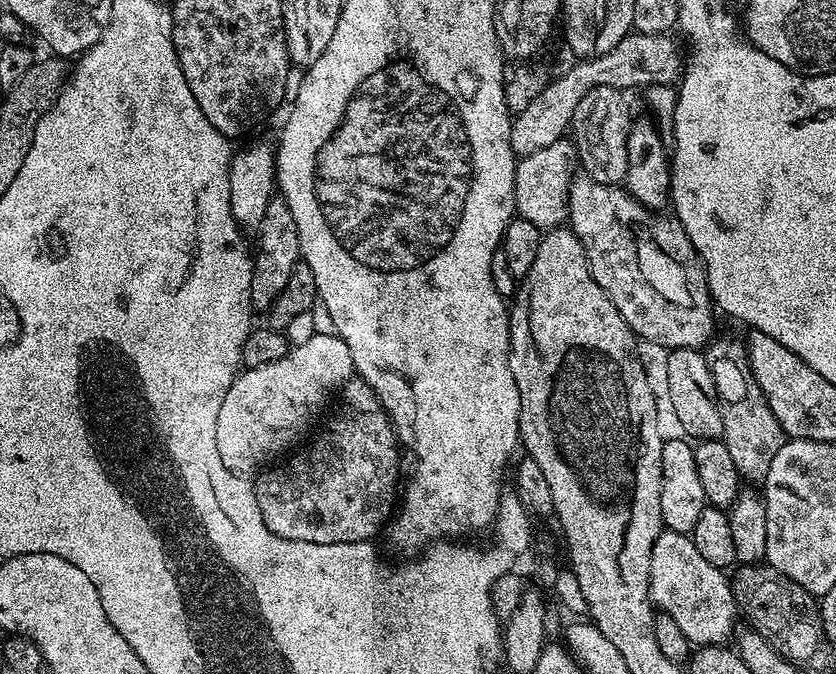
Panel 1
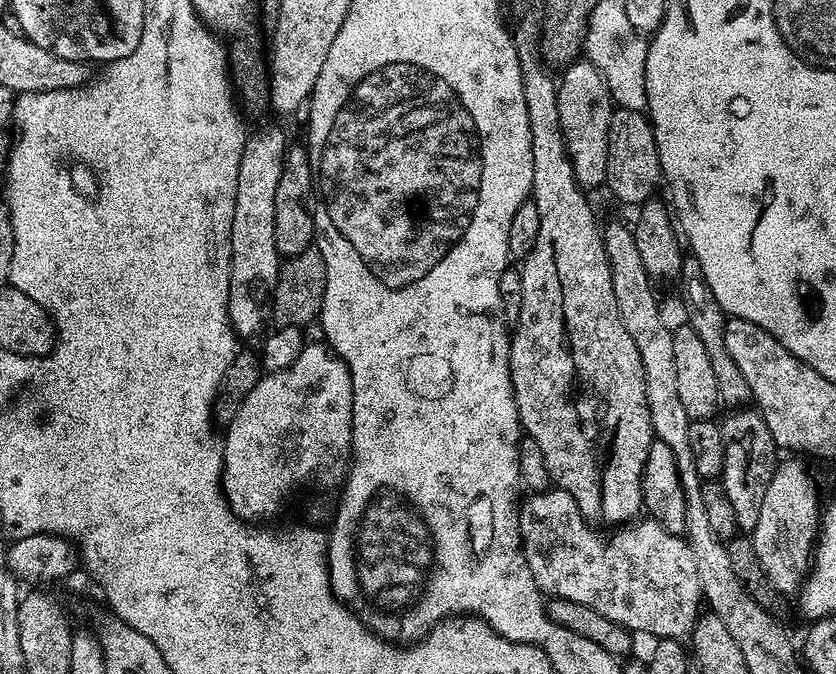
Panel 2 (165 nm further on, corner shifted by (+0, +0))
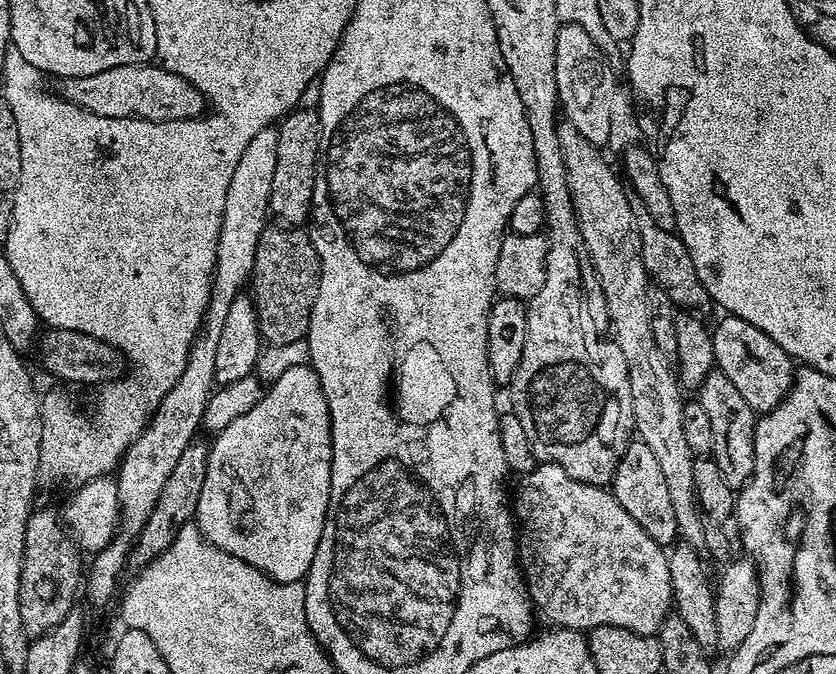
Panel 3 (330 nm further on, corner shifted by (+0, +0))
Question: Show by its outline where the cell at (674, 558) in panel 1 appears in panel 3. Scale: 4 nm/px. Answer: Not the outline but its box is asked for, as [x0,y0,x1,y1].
[514,462,673,636]

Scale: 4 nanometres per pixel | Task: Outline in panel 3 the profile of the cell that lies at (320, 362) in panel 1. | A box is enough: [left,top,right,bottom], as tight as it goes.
[195,363,332,584]

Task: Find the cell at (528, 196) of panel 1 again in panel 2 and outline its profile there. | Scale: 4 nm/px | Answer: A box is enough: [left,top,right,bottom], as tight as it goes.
[556,58,614,190]

